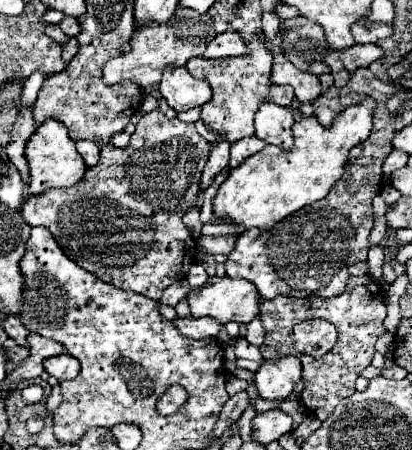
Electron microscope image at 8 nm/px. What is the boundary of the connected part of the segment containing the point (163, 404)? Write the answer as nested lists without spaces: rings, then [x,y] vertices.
[[[170,386],[158,400],[156,404],[156,410],[162,414],[162,416],[168,416],[168,414],[174,414],[182,408],[182,404],[186,404],[188,400],[188,392],[182,388],[182,386]]]

